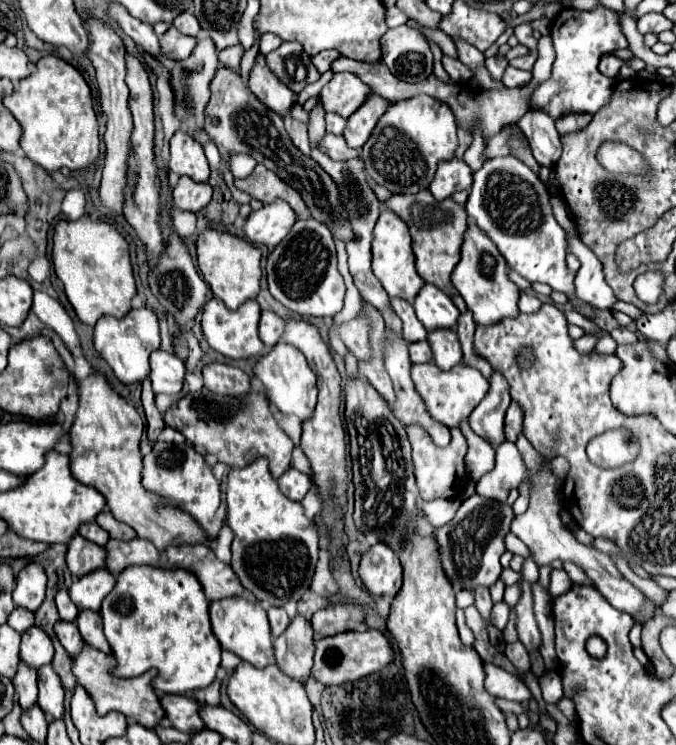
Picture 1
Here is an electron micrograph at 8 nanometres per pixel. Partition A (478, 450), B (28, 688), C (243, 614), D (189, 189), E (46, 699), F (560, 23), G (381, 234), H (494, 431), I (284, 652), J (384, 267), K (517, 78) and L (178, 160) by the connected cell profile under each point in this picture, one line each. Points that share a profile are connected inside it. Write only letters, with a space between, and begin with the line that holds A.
A
B
C
D
E
F
G J
H
I
K
L

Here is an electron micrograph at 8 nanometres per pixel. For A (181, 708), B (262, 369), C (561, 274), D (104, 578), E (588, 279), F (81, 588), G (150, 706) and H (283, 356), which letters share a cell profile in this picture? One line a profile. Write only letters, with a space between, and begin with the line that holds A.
A
B H
C
D F
E
G

